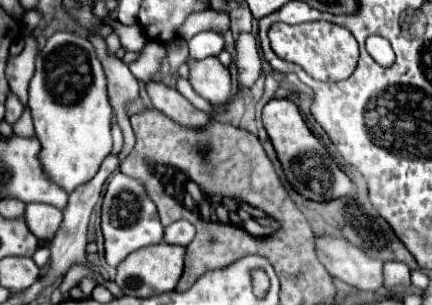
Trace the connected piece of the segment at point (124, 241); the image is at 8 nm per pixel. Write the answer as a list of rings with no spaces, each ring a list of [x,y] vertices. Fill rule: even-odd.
[[[115,171],[107,183],[101,207],[101,229],[105,237],[105,259],[111,267],[117,267],[129,253],[163,241],[163,225],[157,207],[145,195],[143,185],[133,177],[125,177],[121,171]]]

